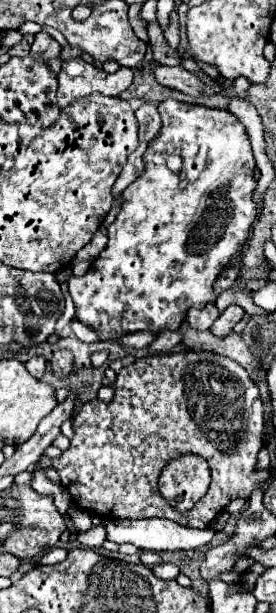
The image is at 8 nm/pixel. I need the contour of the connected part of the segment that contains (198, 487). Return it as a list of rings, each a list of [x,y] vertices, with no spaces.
[[[185,454],[185,458],[179,456],[177,460],[171,460],[171,464],[167,464],[167,468],[163,468],[161,476],[163,478],[187,478],[187,480],[183,480],[185,496],[175,506],[179,510],[191,510],[195,506],[195,502],[205,496],[205,492],[209,488],[211,472],[209,472],[205,458],[201,458],[197,454],[195,456]]]

